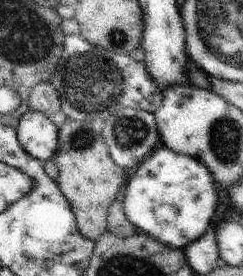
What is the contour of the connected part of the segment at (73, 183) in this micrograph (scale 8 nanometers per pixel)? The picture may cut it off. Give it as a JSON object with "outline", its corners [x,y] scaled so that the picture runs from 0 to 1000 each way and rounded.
{"outline":[[[276,428],[243,467],[243,536],[222,558],[239,609],[235,674],[284,728],[317,826],[350,862],[403,870],[440,837],[457,736],[494,714],[523,656],[519,620],[473,594],[420,486],[391,478],[383,438]]]}

